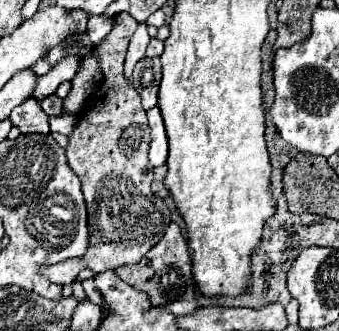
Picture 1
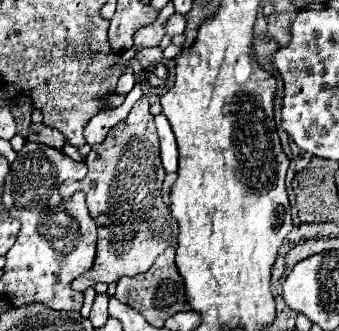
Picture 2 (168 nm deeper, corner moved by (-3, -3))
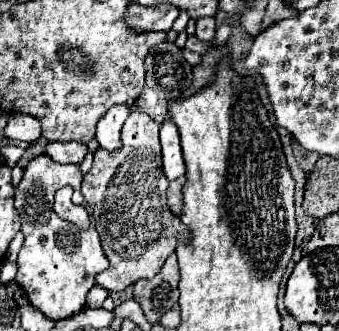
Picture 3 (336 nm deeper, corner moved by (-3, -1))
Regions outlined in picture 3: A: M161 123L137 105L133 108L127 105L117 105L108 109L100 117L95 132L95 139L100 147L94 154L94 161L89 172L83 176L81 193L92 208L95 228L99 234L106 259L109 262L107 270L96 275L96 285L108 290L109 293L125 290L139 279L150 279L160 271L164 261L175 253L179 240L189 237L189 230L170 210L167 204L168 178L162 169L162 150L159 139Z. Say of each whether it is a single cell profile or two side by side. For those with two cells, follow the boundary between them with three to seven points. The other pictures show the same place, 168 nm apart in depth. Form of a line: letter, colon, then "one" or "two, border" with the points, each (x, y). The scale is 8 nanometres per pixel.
A: two, border (132, 108), (121, 125), (119, 132), (120, 145), (111, 151), (100, 147)

